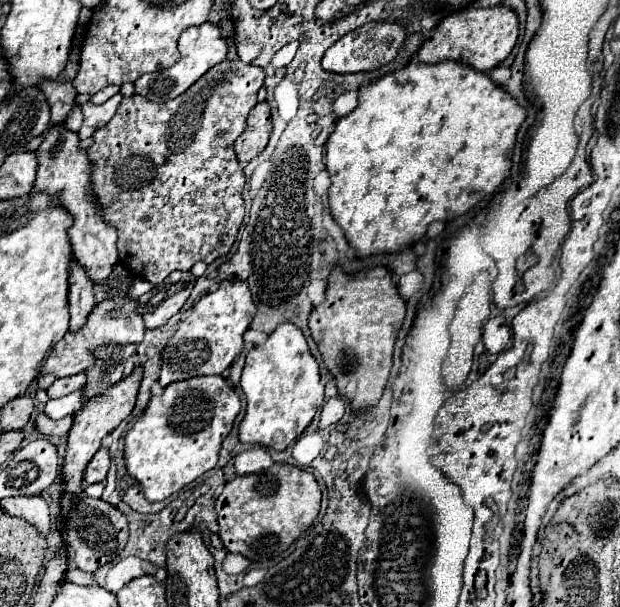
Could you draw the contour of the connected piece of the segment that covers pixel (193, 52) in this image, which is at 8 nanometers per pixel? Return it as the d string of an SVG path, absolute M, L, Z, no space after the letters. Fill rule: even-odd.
M203 23L191 29L185 29L179 37L179 51L181 51L181 59L167 69L143 75L135 81L135 93L147 97L149 101L157 101L157 103L165 103L171 101L175 97L179 97L181 93L185 93L199 77L203 77L213 65L221 63L227 59L229 53L229 45L231 41L227 37L221 35L221 27L215 23Z

